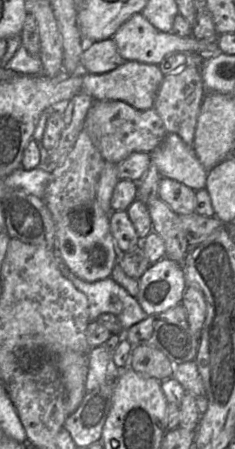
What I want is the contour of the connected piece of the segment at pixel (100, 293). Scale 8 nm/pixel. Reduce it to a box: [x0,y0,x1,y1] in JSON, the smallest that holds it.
[58,256,147,331]

